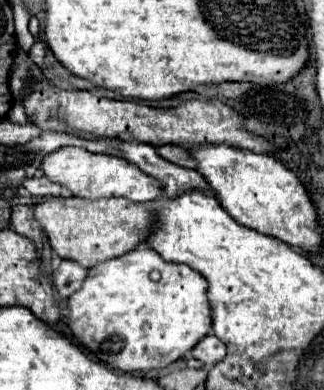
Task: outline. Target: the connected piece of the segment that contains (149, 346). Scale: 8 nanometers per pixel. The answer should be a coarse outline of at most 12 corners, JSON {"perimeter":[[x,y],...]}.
{"perimeter":[[155,249],[99,263],[69,329],[123,373],[211,333],[207,281]]}

